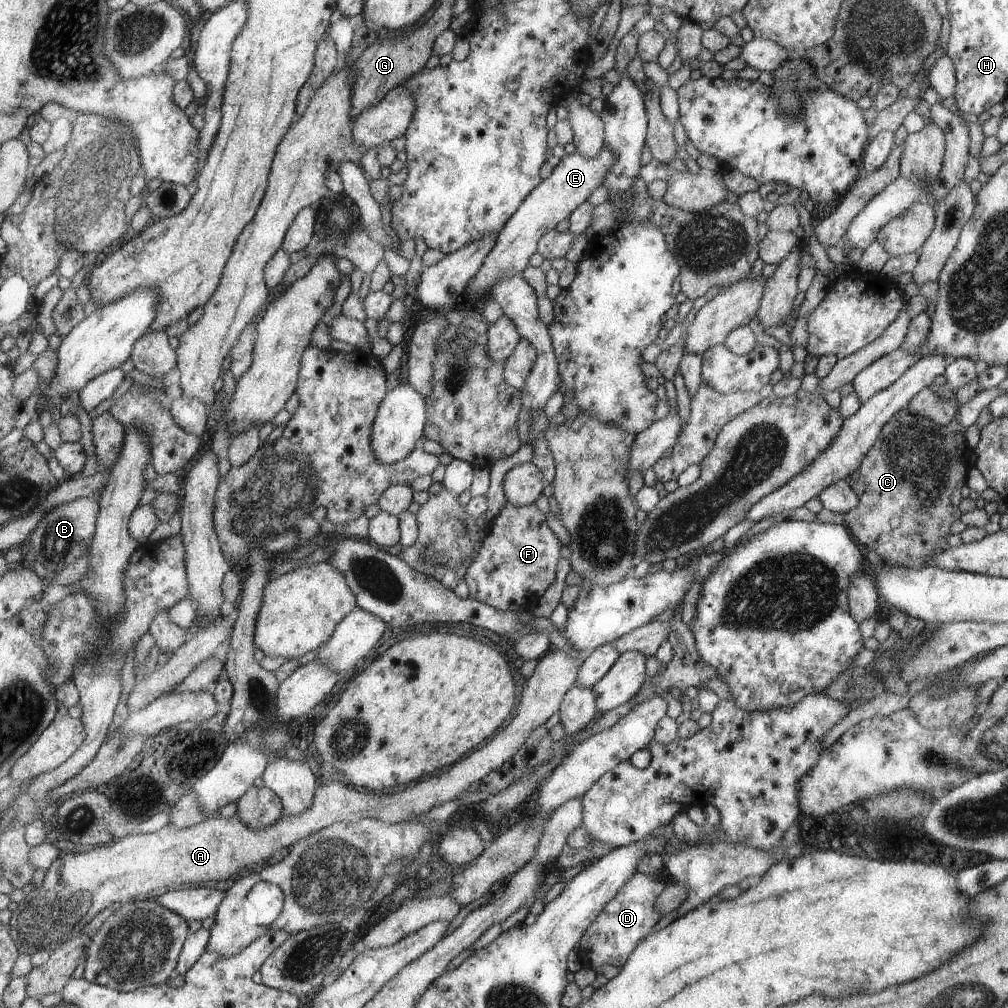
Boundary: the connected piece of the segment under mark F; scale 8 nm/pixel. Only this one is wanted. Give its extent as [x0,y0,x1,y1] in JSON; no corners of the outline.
[464,502,563,613]

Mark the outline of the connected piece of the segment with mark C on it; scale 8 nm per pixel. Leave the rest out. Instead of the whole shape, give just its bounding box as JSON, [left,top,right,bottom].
[844,410,969,569]

